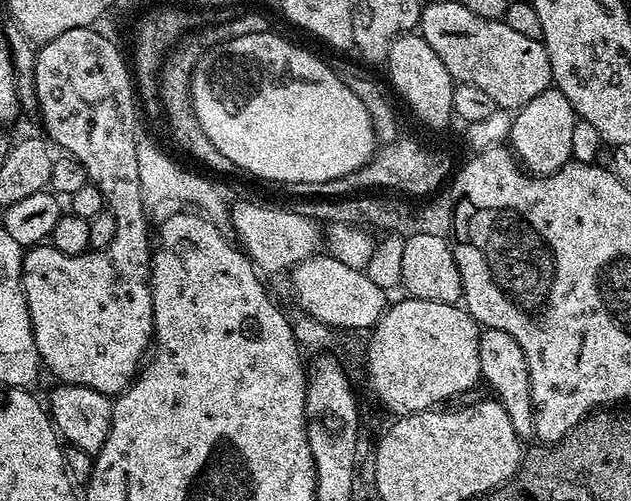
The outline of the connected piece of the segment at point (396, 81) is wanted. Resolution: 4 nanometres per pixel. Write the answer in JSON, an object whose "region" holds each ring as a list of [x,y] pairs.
{"region":[[[407,33],[394,40],[390,47],[390,83],[398,90],[398,95],[410,106],[410,111],[426,127],[442,131],[454,119],[452,93],[455,81],[444,69],[444,61],[432,53],[432,49],[418,33]]]}

